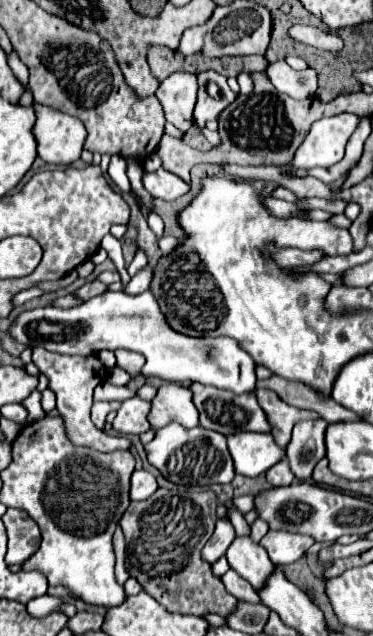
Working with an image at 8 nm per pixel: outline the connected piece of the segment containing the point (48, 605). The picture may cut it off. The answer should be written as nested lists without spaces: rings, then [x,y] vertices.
[[[49,594],[37,596],[35,600],[29,600],[29,602],[27,602],[27,612],[29,612],[31,616],[35,616],[35,618],[47,616],[47,614],[53,612],[53,610],[61,610],[61,612],[65,612],[69,618],[77,613],[77,609],[73,604],[65,604],[63,600],[53,598],[53,596],[49,596]]]

